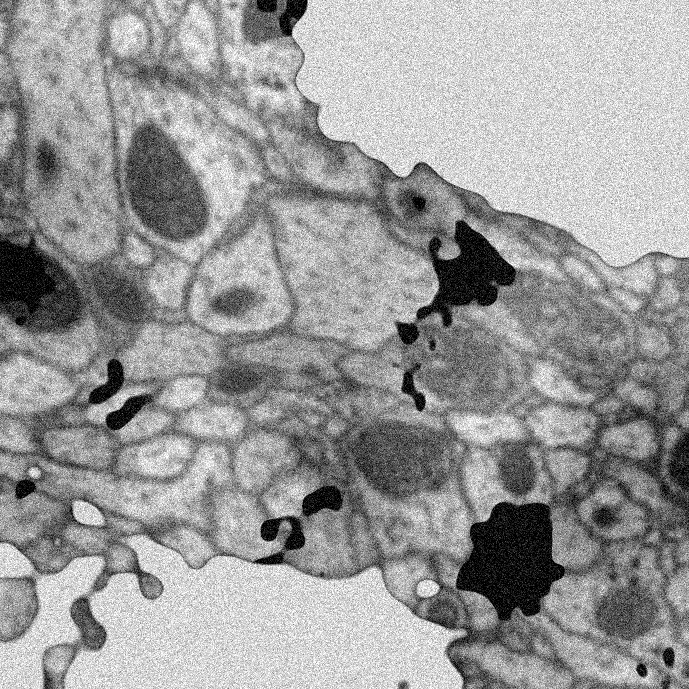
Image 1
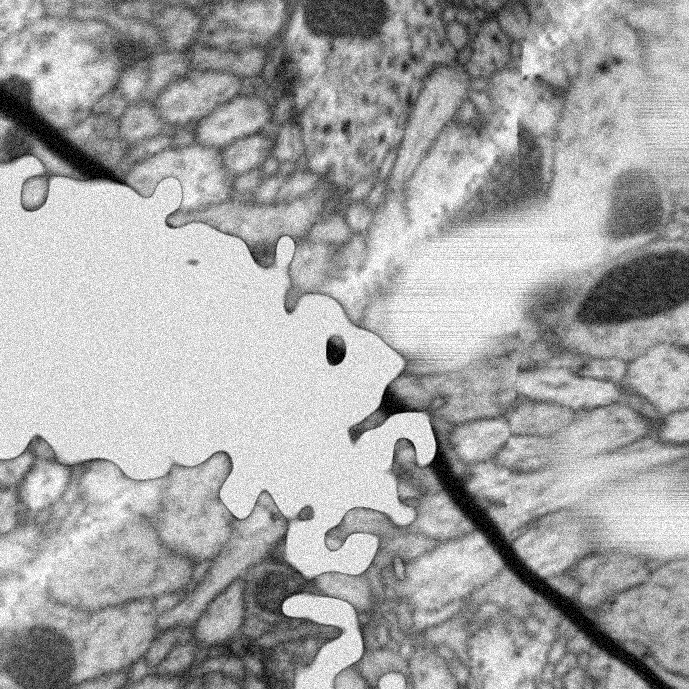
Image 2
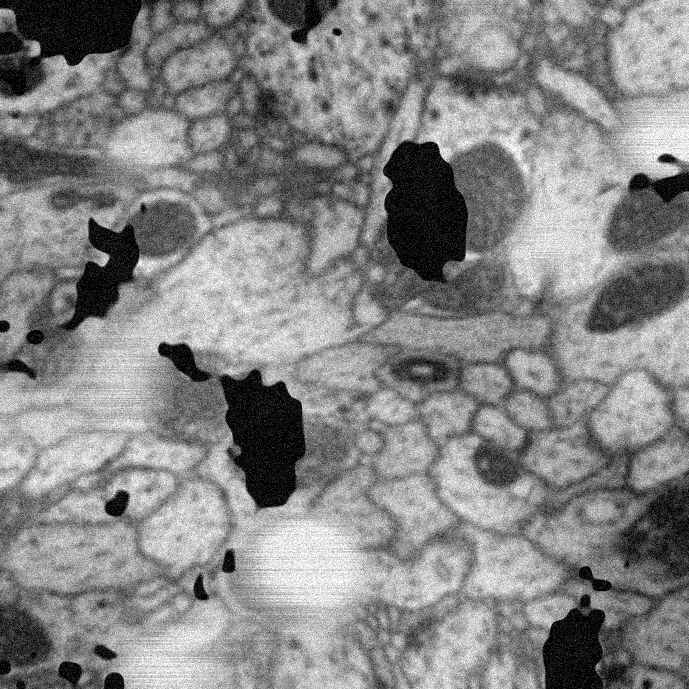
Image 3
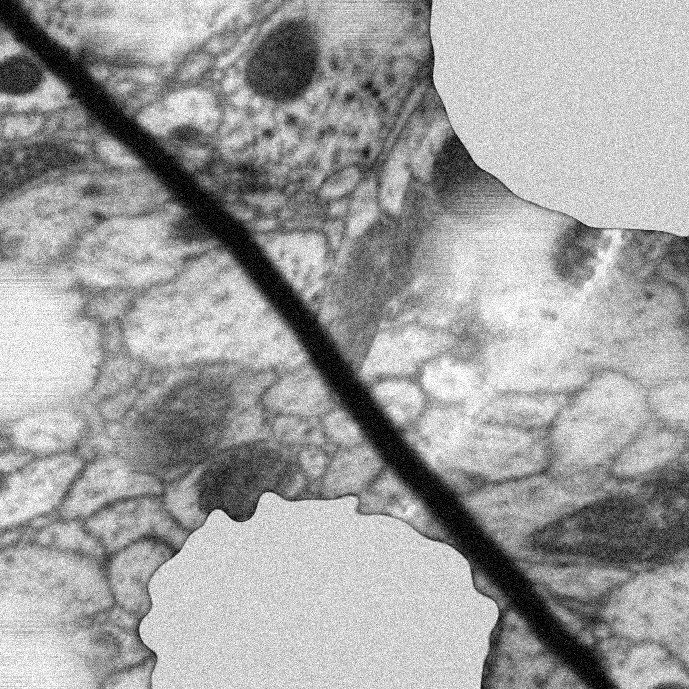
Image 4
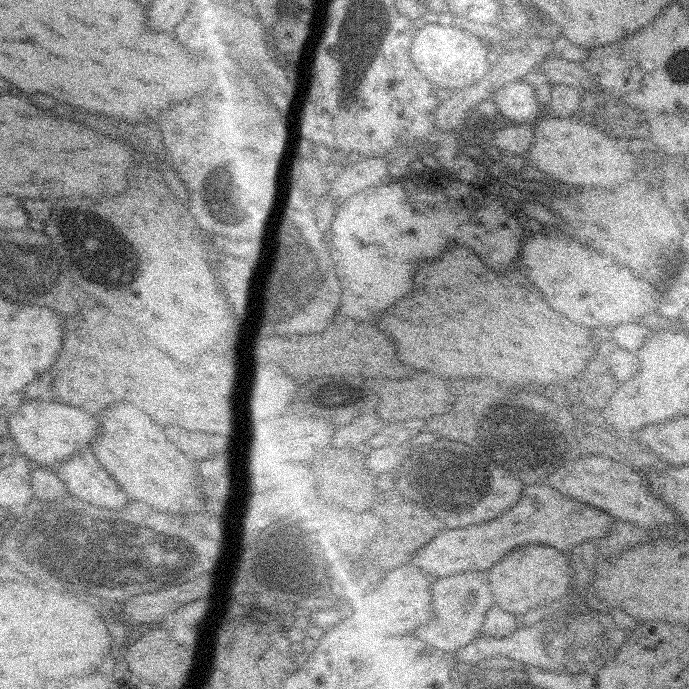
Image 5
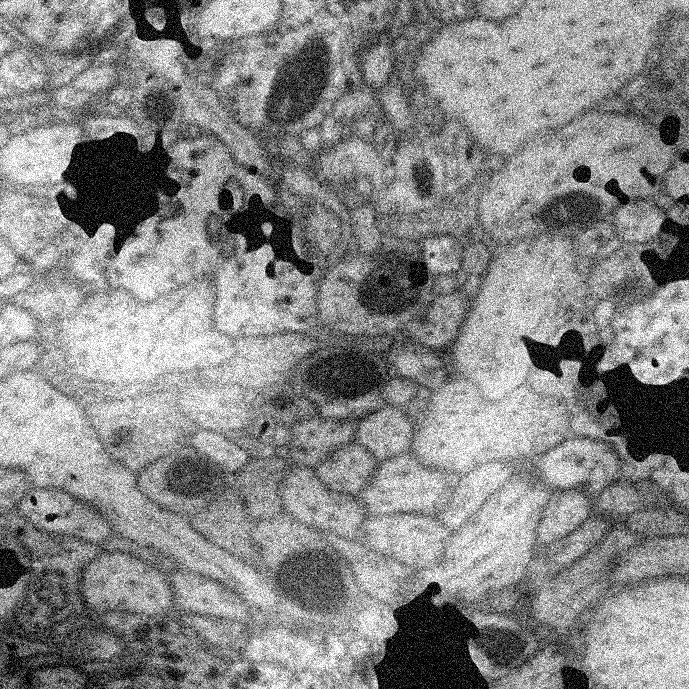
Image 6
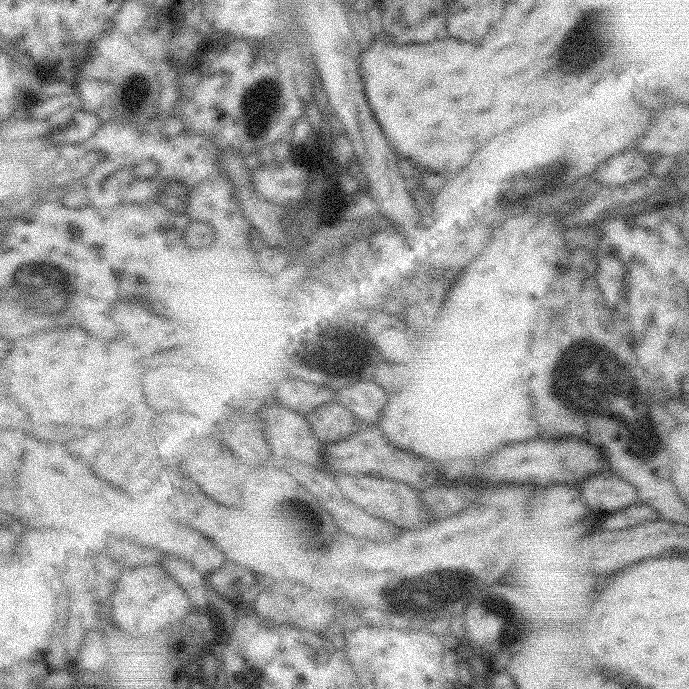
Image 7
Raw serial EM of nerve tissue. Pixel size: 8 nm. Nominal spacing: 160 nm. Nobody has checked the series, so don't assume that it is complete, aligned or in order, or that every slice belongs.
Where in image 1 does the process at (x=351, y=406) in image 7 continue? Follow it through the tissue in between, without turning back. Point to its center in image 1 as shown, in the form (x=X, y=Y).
(x=166, y=455)

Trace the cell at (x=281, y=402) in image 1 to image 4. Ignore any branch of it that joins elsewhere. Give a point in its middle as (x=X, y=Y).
(x=344, y=428)

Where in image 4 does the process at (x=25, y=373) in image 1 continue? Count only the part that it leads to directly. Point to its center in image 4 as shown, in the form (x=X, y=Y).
(x=610, y=414)

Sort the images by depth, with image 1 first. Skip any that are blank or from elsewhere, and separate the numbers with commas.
1, 2, 3, 4, 5, 6, 7

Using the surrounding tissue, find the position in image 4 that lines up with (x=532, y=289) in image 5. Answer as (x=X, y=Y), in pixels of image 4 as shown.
(x=166, y=274)

